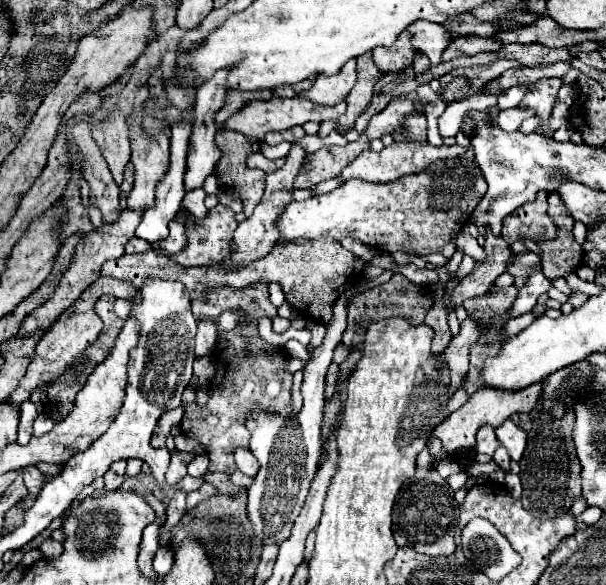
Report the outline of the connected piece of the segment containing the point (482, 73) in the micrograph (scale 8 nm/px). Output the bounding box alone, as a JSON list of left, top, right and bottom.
[441,59,523,89]

